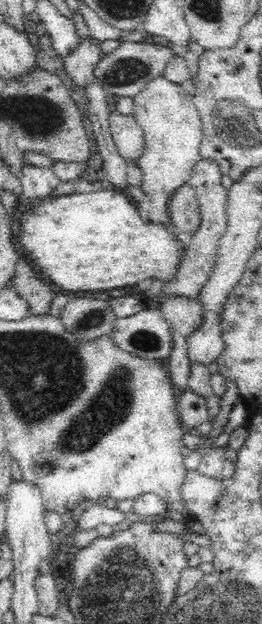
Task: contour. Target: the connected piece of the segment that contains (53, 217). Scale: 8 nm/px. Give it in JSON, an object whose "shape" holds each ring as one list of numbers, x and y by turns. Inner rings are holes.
{"shape":[[118,189,111,190,99,190,97,192,88,192,88,193,71,193,71,194,62,194,58,197,52,197,51,199,46,199,42,201,37,209,28,213,29,209,21,216,21,245,24,247,24,250,28,252,30,260,32,260,32,265,38,266,40,268,40,274,44,278,50,281,53,288,56,291,64,293,77,293,80,291,88,292,88,290,112,290,114,288,122,288,124,286,134,286,143,285,150,281,152,278,158,278,158,280,172,280,178,272,178,266,180,266,180,260,182,260,182,254,187,251,188,238,182,235,179,235,181,240,177,240,174,237,174,233,162,223,152,223,149,221,144,222,144,218,138,213,137,204,131,199,127,193,118,191]]}

